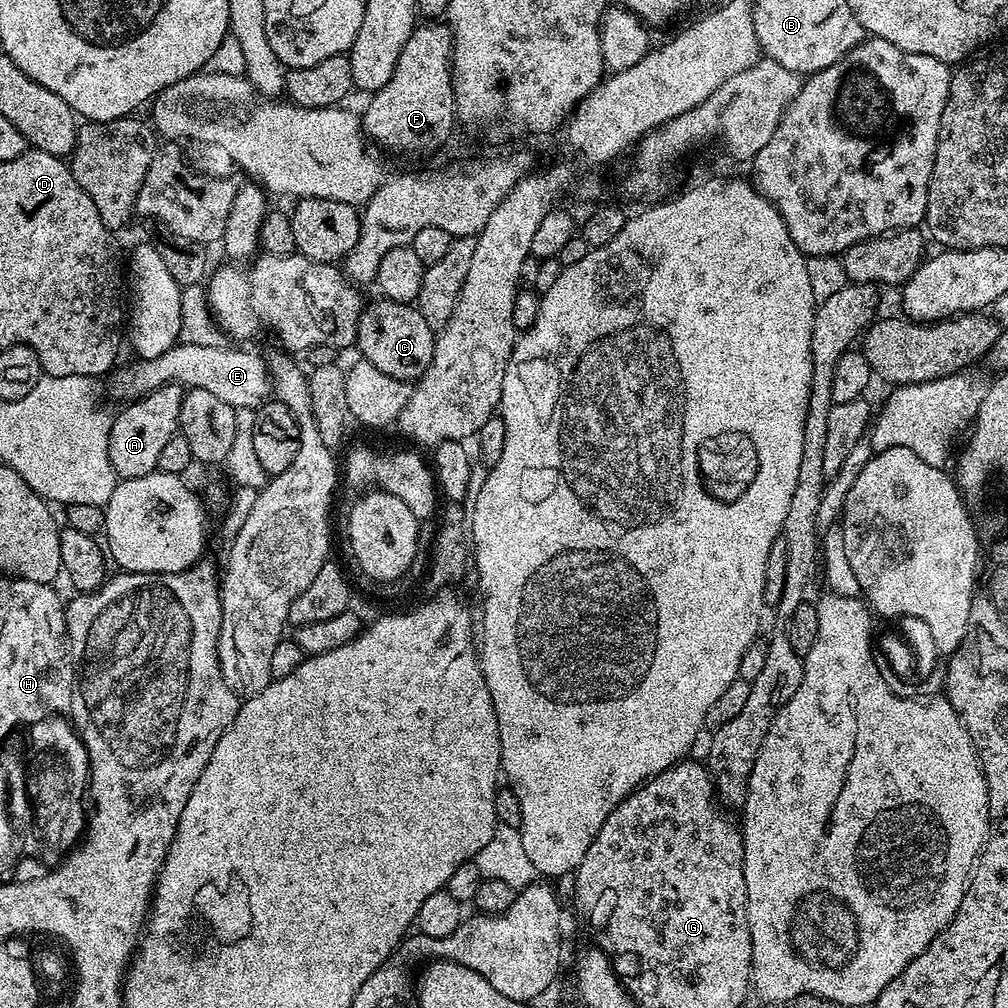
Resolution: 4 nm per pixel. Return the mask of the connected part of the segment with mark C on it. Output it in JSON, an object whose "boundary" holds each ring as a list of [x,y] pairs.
{"boundary":[[[376,298],[373,304],[365,303],[360,313],[358,330],[356,331],[355,347],[360,348],[359,355],[369,360],[382,374],[390,374],[390,378],[415,382],[421,380],[434,358],[434,346],[436,345],[437,333],[427,324],[426,318],[422,318],[419,308],[412,304],[399,304],[393,300]]]}

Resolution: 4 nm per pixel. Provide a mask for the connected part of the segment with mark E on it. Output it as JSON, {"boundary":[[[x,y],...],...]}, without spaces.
{"boundary":[[[219,343],[214,344],[173,344],[170,350],[166,350],[158,358],[153,360],[140,360],[132,369],[121,367],[113,371],[110,376],[112,380],[112,392],[120,399],[120,402],[128,402],[133,398],[139,398],[150,394],[156,388],[161,388],[164,384],[173,382],[187,386],[188,388],[201,388],[210,394],[217,396],[221,402],[226,402],[231,408],[243,410],[255,410],[265,403],[270,396],[270,373],[265,357],[259,356],[256,352],[243,352],[240,348],[220,348]]]}

